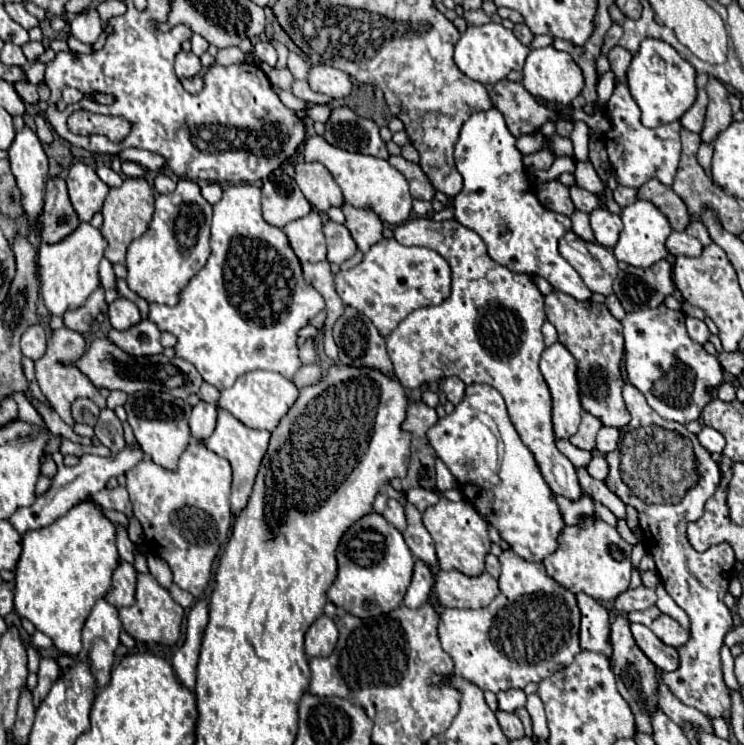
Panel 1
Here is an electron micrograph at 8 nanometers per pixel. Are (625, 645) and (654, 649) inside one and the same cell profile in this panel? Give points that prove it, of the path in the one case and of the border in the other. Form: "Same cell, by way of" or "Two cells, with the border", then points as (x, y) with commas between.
Two cells, with the border (631, 623), (632, 636), (636, 640), (638, 648), (646, 654), (655, 667)

